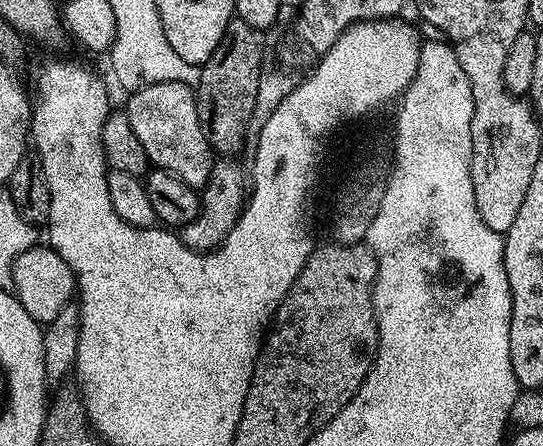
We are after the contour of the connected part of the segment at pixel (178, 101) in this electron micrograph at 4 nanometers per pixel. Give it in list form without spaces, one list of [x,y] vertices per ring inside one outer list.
[[[163,81],[140,87],[128,99],[129,124],[135,137],[139,137],[139,145],[143,145],[150,164],[181,179],[189,187],[204,188],[213,174],[215,155],[201,130],[194,88],[179,81]]]

